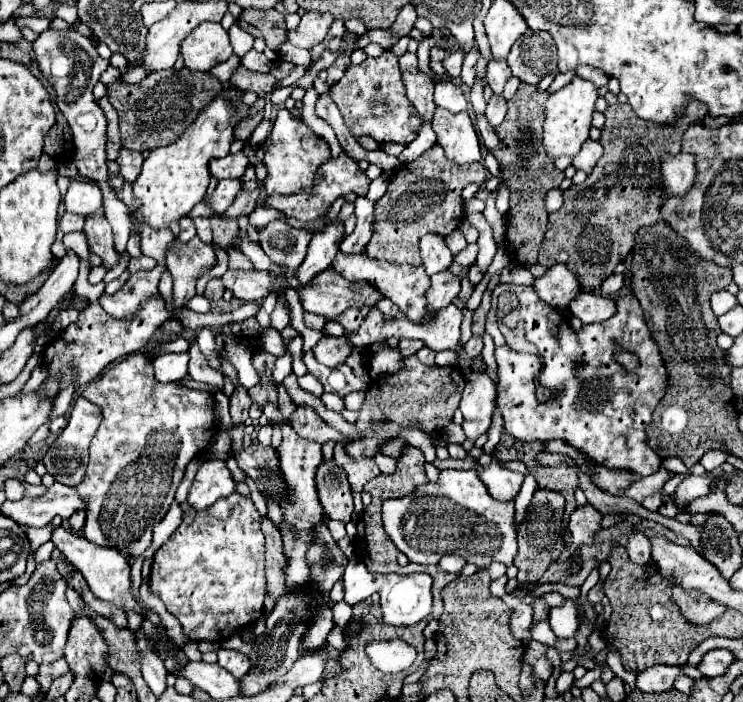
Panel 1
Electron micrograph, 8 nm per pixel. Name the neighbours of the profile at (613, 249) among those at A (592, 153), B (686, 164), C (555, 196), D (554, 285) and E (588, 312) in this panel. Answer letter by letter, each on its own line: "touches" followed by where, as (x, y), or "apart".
A: touches (599, 158)
B: touches (660, 172)
C: touches (561, 206)
D: touches (571, 271)
E: touches (592, 291)

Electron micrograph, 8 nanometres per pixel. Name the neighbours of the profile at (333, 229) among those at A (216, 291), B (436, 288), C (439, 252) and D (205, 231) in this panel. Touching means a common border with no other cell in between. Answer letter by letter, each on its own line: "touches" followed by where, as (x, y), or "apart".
A: apart
B: apart
C: apart
D: apart

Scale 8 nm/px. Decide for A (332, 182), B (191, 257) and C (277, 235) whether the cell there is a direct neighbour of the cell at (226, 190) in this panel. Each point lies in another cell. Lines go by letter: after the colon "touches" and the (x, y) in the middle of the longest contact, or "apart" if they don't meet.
A: apart
B: apart
C: apart

